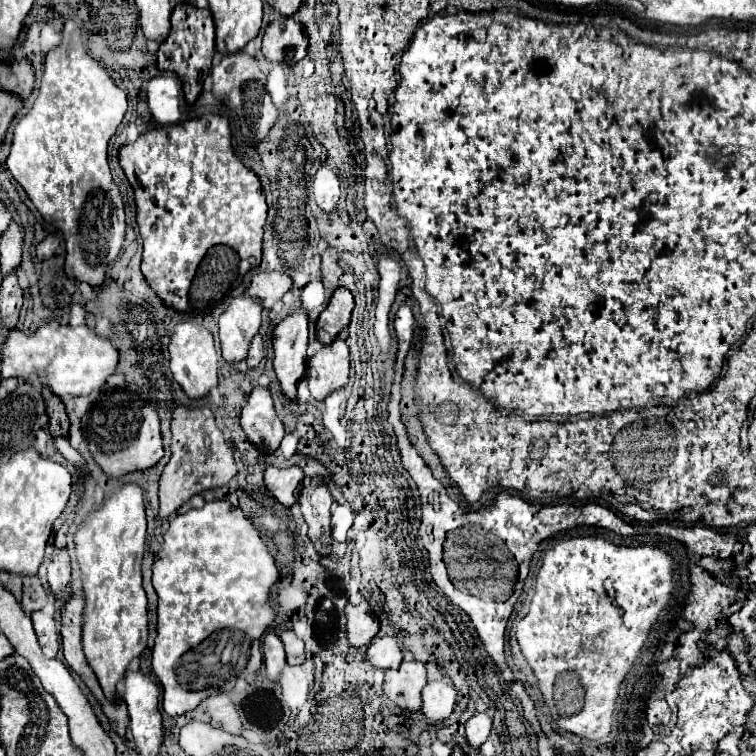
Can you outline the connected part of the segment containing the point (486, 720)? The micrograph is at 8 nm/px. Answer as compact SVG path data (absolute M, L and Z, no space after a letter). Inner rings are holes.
M482 712L482 714L474 714L468 722L466 722L466 740L472 748L480 748L492 728L492 716L490 712Z

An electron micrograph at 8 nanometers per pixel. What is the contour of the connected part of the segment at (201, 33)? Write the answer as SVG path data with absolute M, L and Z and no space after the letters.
M190 4L176 6L176 10L172 12L170 36L160 44L158 50L158 68L166 72L174 72L178 76L188 104L192 104L202 92L202 82L210 74L212 56L214 56L214 22L208 8L198 10Z

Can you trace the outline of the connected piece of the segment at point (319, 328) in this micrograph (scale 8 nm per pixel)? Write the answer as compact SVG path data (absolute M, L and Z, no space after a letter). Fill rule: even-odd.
M338 288L326 306L326 310L316 320L316 338L322 344L330 344L350 322L350 312L354 308L354 296L346 288Z

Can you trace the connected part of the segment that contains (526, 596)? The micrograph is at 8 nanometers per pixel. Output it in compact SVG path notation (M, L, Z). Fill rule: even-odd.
M596 536L558 542L546 556L544 554L537 553L532 559L531 574L524 581L523 592L514 606L514 620L509 620L508 629L516 629L520 650L534 670L533 687L528 693L535 704L543 733L550 738L549 722L554 721L570 734L598 740L610 732L618 688L640 656L652 624L670 600L672 558L652 546L624 548Z

